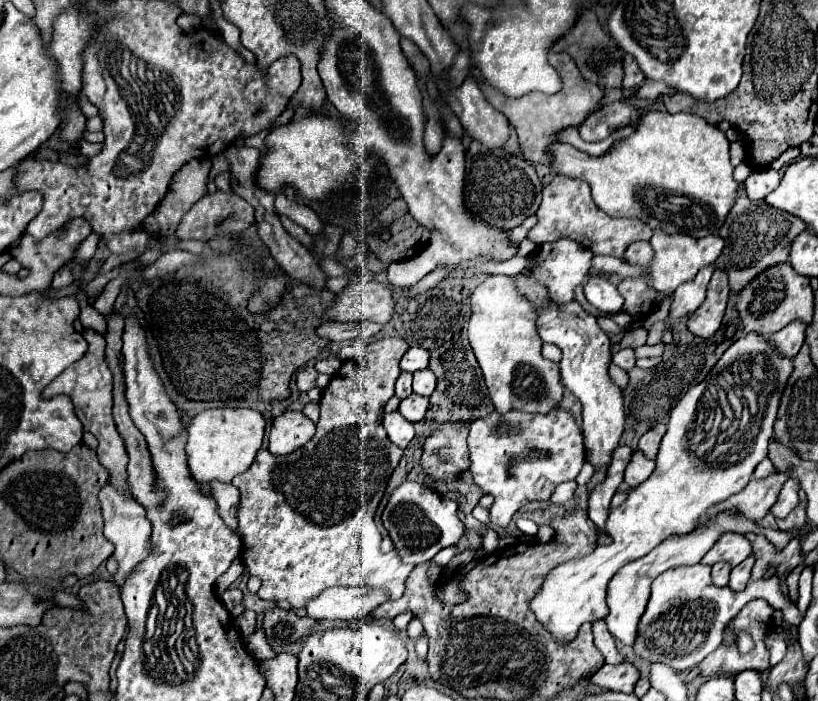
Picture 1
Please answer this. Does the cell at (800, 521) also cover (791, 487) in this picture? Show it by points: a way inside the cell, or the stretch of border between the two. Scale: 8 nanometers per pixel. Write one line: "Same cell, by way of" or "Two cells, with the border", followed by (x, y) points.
Two cells, with the border (777, 518), (785, 519), (792, 512), (792, 509), (795, 509), (799, 504)

